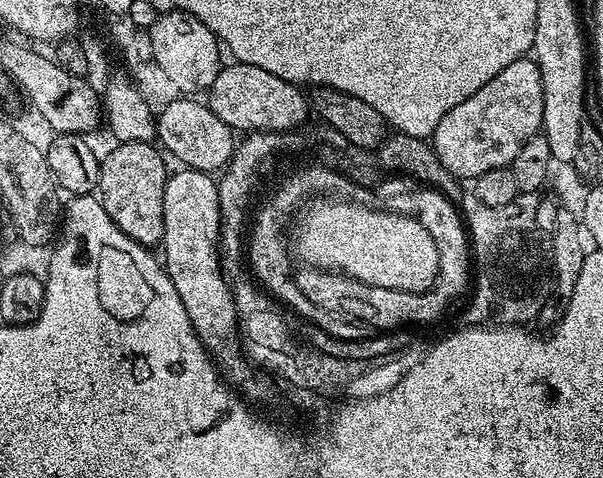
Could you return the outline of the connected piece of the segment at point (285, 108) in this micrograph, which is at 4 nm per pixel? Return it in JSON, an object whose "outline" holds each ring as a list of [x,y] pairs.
{"outline":[[[229,62],[222,67],[214,84],[207,91],[207,103],[211,111],[214,112],[226,129],[241,128],[242,133],[246,132],[291,132],[300,129],[301,123],[311,116],[311,104],[298,85],[287,82],[275,74],[267,74],[267,70],[259,70],[259,66],[250,64],[239,64]]]}

